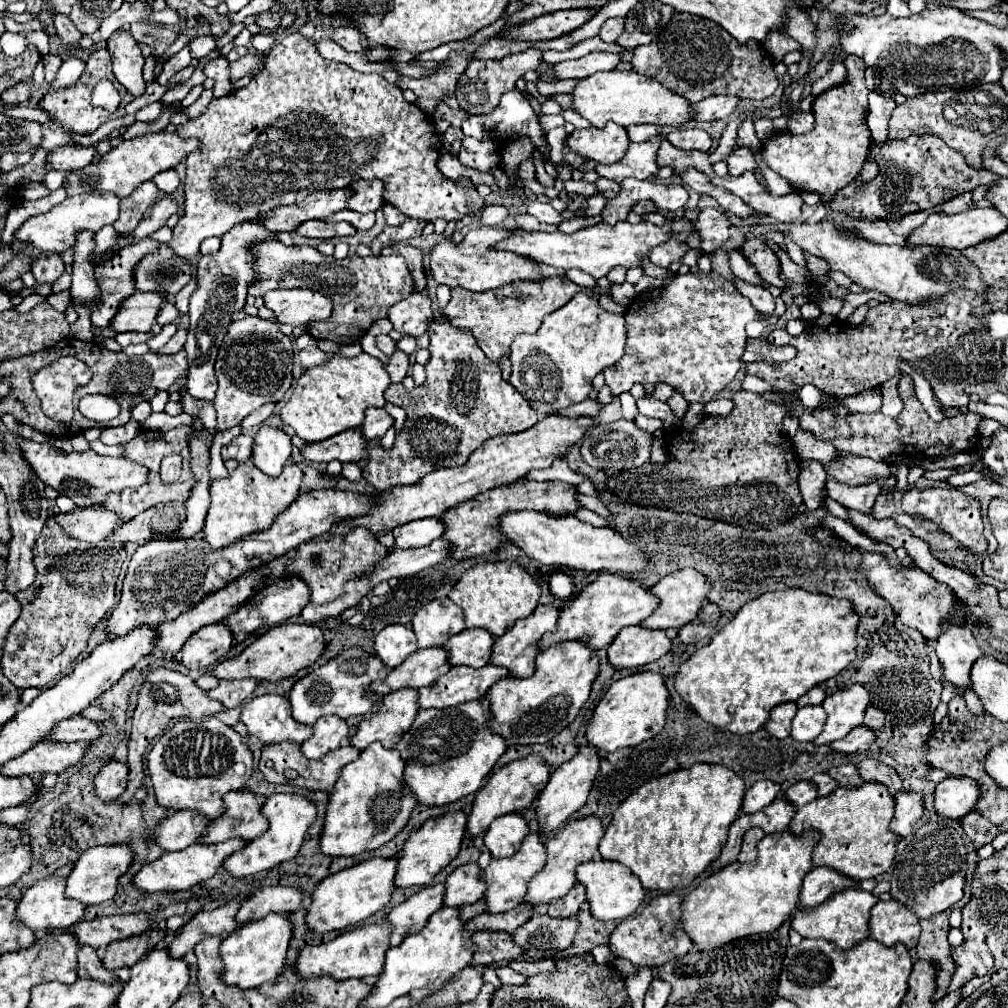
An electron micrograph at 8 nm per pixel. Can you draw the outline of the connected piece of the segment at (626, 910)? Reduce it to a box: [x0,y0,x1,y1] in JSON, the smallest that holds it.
[576,860,646,920]

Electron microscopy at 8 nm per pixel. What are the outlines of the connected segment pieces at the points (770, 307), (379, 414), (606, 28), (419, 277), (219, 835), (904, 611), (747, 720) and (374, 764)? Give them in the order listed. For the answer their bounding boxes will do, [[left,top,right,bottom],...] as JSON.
[[736,280,774,314],[362,408,394,438],[600,18,624,42],[382,244,426,292],[198,790,268,844],[856,552,962,638],[674,588,858,734],[320,742,416,856]]

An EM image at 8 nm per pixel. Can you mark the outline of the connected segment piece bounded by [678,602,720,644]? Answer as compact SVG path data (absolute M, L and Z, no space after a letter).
M708 602L702 606L702 610L698 612L698 616L692 622L688 622L686 626L682 626L678 630L678 640L682 644L696 644L714 632L718 620L720 620L720 608L712 602Z

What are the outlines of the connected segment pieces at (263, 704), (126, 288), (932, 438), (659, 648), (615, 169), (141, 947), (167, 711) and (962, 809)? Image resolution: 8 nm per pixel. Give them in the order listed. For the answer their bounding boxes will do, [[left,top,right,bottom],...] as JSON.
[[240,694,312,746],[92,238,160,328],[836,374,982,460],[608,626,670,668],[596,136,662,182],[102,930,166,970],[118,668,224,804],[934,778,978,820]]

